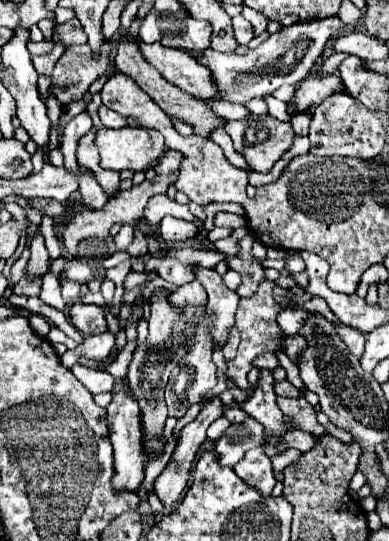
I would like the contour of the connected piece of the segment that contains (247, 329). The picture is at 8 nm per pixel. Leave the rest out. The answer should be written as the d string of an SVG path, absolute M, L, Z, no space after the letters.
M261 280L257 290L249 298L241 298L239 300L239 306L237 306L237 312L235 312L235 324L239 328L241 342L239 342L239 348L237 348L237 356L233 360L225 360L227 362L227 372L225 374L241 390L247 388L247 374L253 368L253 360L259 354L265 354L265 352L277 354L277 352L285 350L285 346L283 346L283 332L281 332L281 328L277 324L277 314L283 308L273 298L273 288L275 288L273 280Z

